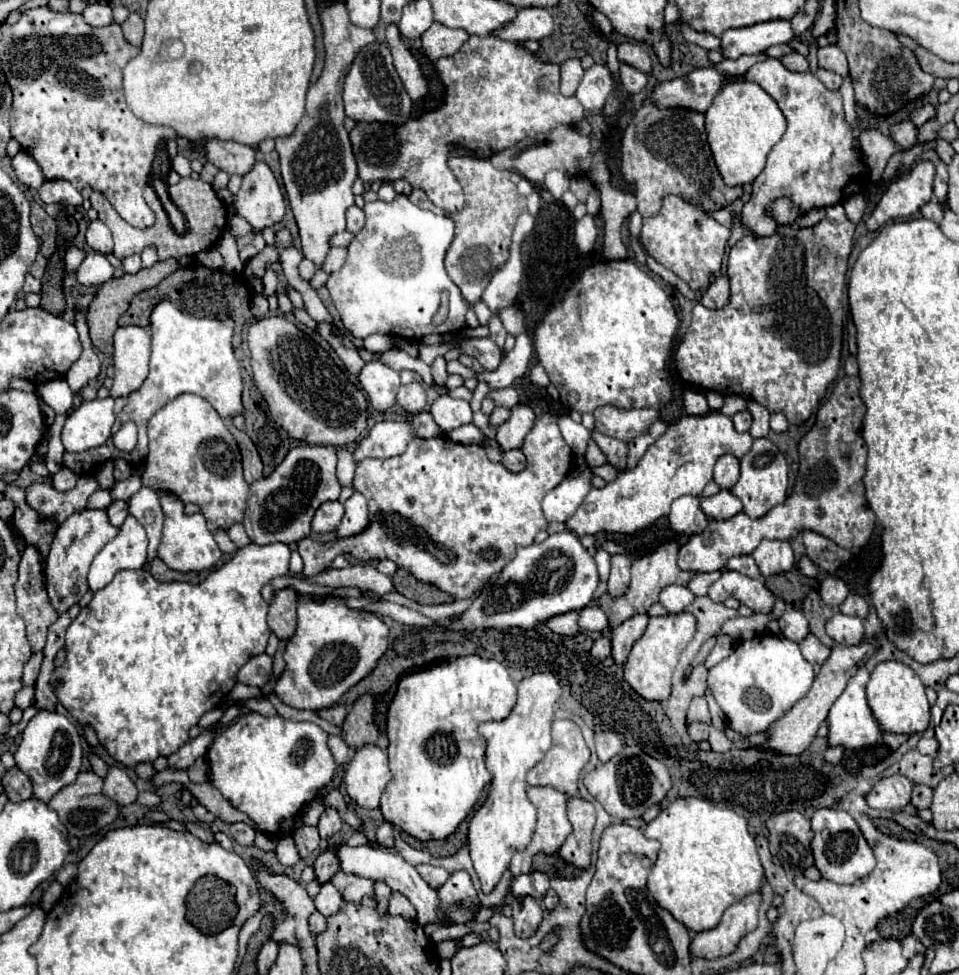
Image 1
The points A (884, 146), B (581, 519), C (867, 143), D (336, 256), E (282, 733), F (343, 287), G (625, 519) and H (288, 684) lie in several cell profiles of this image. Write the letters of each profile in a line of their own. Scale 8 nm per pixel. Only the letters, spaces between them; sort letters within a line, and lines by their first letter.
A C
B G
D
E
F
H

